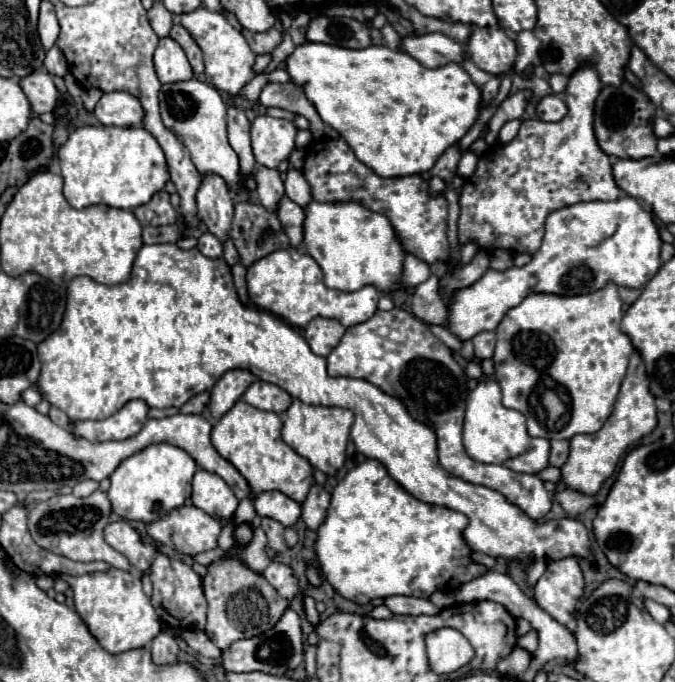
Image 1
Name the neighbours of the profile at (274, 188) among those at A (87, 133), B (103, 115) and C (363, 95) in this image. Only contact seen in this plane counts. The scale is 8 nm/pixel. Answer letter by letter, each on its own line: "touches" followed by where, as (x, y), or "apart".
A: apart
B: apart
C: apart

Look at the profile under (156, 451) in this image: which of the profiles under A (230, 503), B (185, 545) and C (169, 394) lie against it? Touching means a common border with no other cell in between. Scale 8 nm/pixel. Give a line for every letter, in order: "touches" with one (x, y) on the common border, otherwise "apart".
A: touches (191, 485)
B: touches (168, 513)
C: apart

